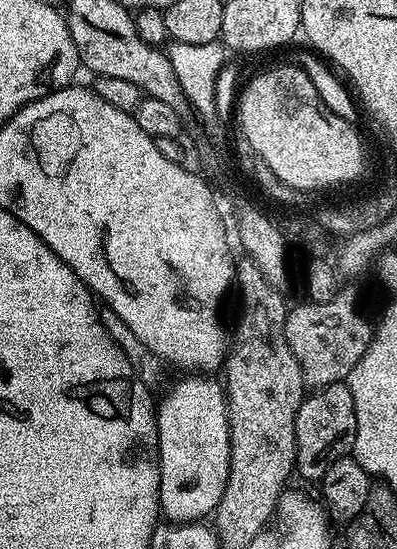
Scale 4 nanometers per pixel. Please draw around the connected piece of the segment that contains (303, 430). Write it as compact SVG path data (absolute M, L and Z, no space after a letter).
M349 384L325 385L323 389L313 390L303 400L296 415L296 466L297 476L306 481L321 482L324 471L336 463L336 459L347 456L354 448L356 439L356 405L352 403L352 393Z

